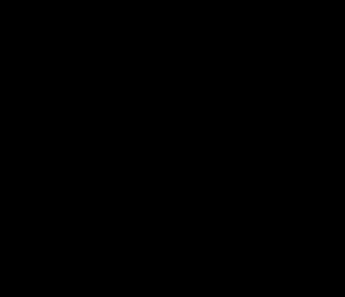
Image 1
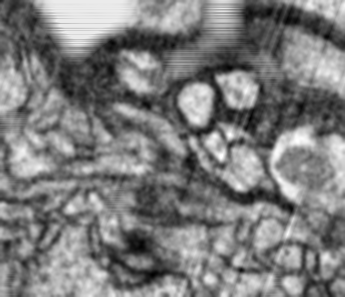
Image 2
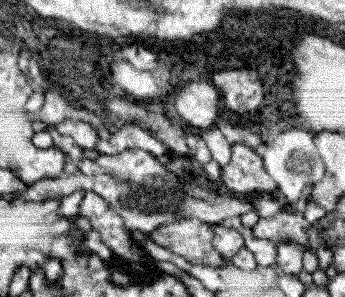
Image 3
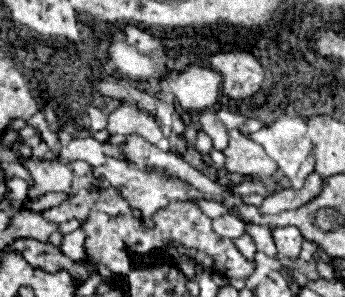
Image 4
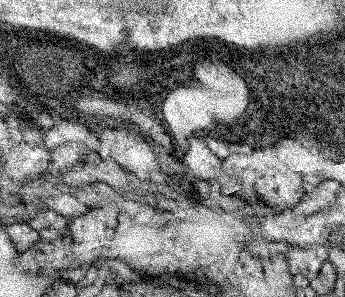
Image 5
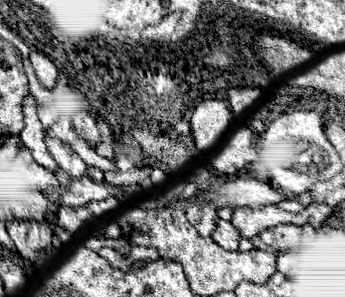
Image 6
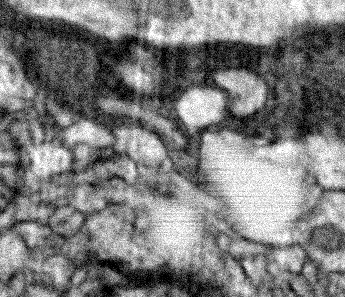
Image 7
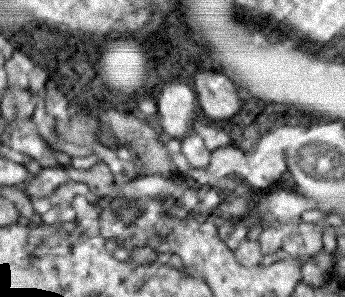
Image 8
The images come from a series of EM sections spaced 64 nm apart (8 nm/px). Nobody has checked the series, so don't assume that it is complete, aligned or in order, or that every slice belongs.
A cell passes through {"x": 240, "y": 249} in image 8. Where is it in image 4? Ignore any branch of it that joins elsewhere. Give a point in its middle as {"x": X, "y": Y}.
{"x": 246, "y": 244}

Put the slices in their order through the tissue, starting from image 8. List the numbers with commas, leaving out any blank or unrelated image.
8, 6, 2, 3, 4, 7, 5

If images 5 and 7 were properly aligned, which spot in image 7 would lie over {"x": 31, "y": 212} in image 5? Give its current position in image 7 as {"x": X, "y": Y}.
{"x": 50, "y": 210}

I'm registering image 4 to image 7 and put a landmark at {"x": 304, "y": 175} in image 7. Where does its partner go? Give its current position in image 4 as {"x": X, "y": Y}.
{"x": 302, "y": 158}

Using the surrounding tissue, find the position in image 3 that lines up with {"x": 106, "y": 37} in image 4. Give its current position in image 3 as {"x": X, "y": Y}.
{"x": 108, "y": 54}

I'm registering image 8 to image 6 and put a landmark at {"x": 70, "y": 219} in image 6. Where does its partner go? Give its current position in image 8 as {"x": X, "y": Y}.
{"x": 40, "y": 203}

